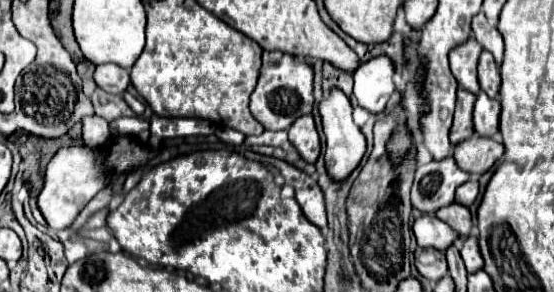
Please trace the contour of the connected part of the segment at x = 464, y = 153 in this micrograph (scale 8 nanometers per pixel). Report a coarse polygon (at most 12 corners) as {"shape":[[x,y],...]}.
{"shape":[[473,136],[455,146],[461,170],[481,176],[505,154],[493,138]]}

